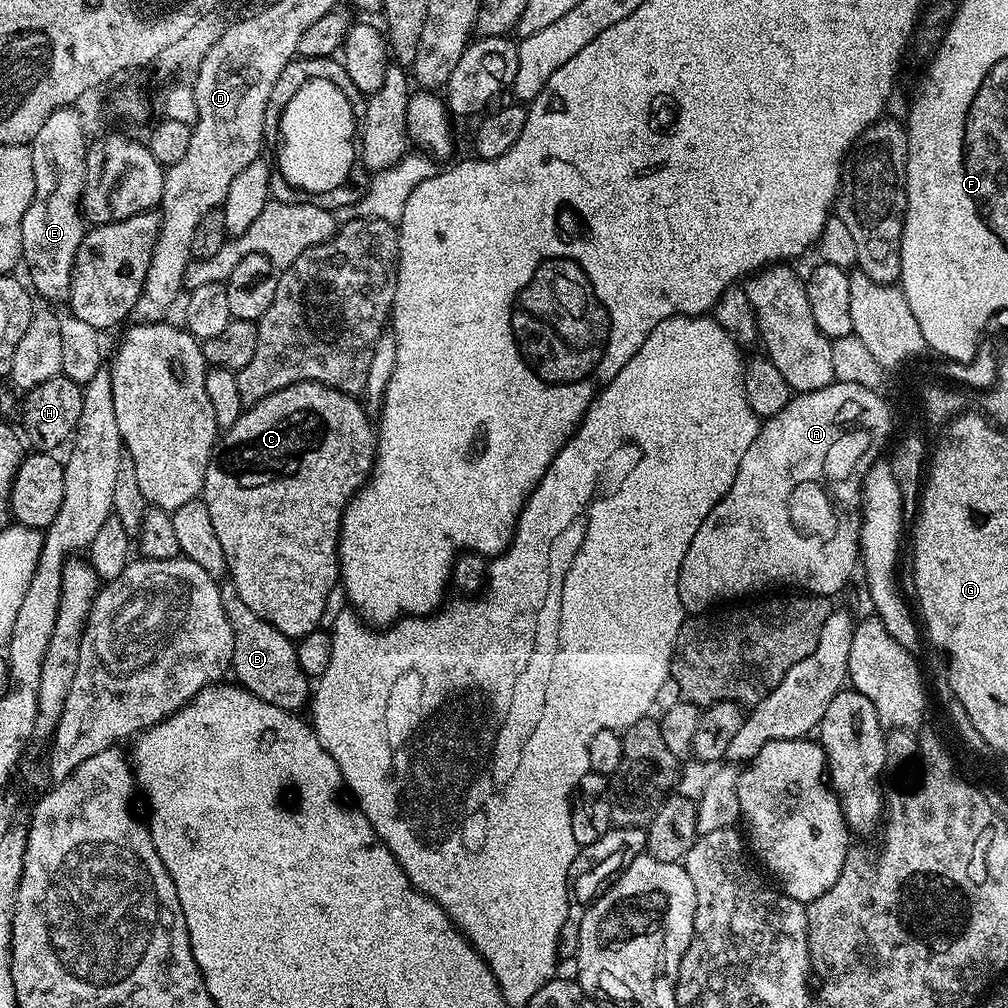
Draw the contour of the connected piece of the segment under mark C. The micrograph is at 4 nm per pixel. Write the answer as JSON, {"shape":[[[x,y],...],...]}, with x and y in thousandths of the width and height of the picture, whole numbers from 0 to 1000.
{"shape":[[[296,379],[260,395],[260,399],[243,404],[242,410],[232,419],[232,423],[221,426],[210,446],[210,453],[204,462],[204,474],[200,494],[204,498],[204,506],[208,506],[208,514],[212,517],[212,530],[216,530],[216,539],[220,542],[220,550],[224,550],[225,570],[235,582],[237,592],[244,597],[248,605],[256,609],[256,613],[272,621],[291,637],[297,637],[308,628],[314,626],[321,615],[321,606],[325,603],[325,594],[329,586],[334,586],[337,574],[337,519],[341,504],[348,498],[356,484],[361,483],[362,476],[369,468],[369,460],[373,456],[373,429],[371,421],[352,392],[336,389],[315,379]]]}

